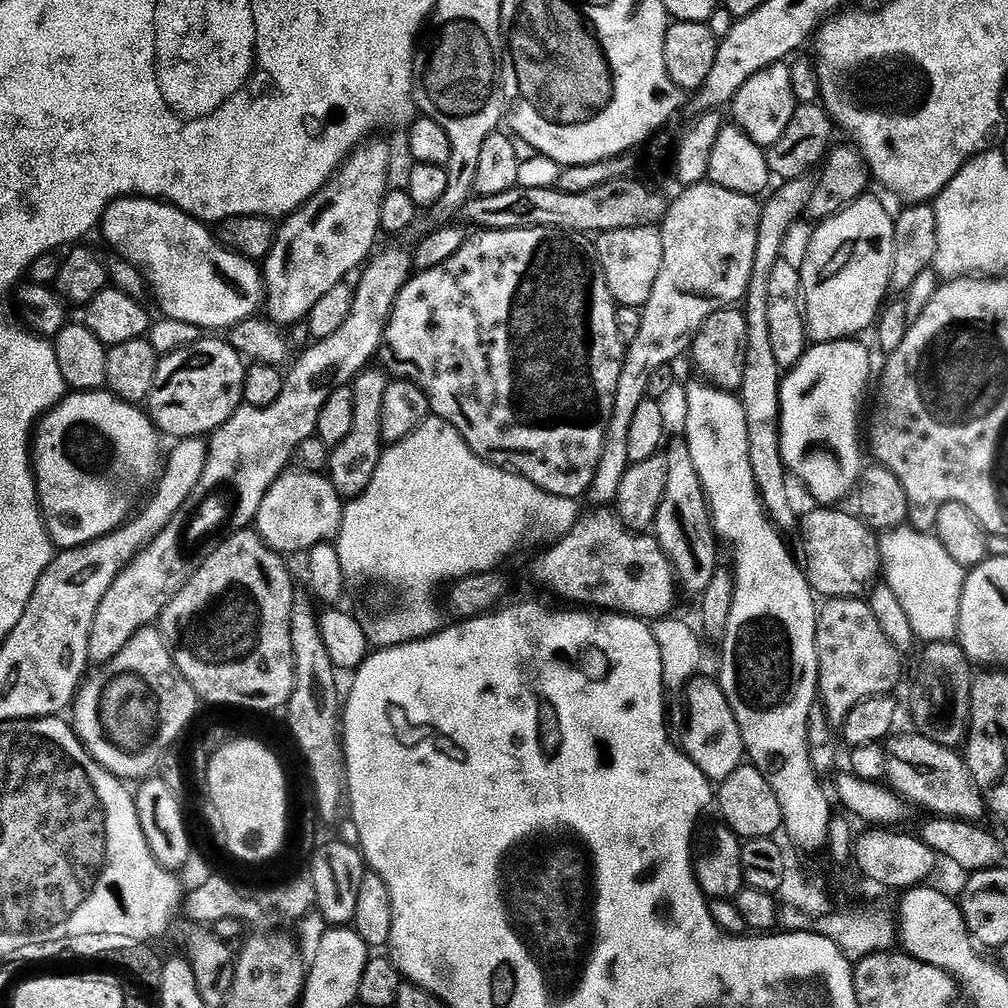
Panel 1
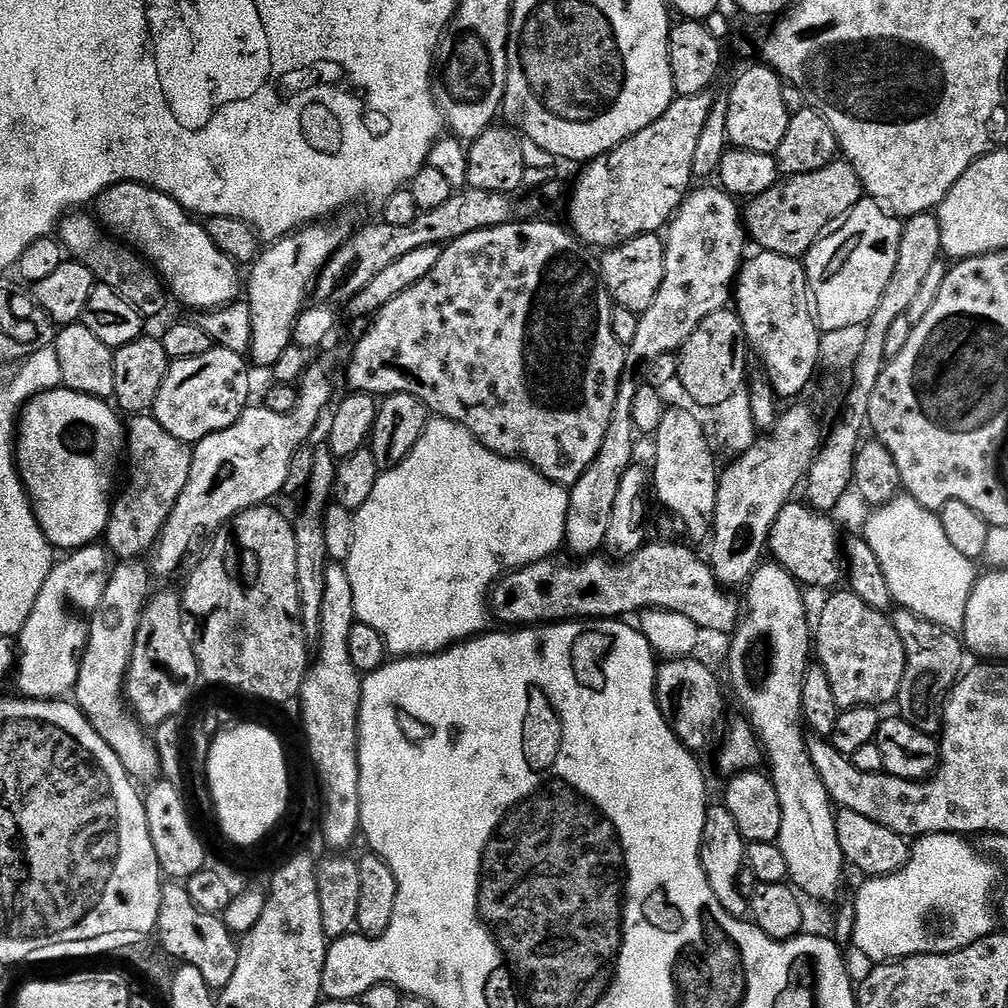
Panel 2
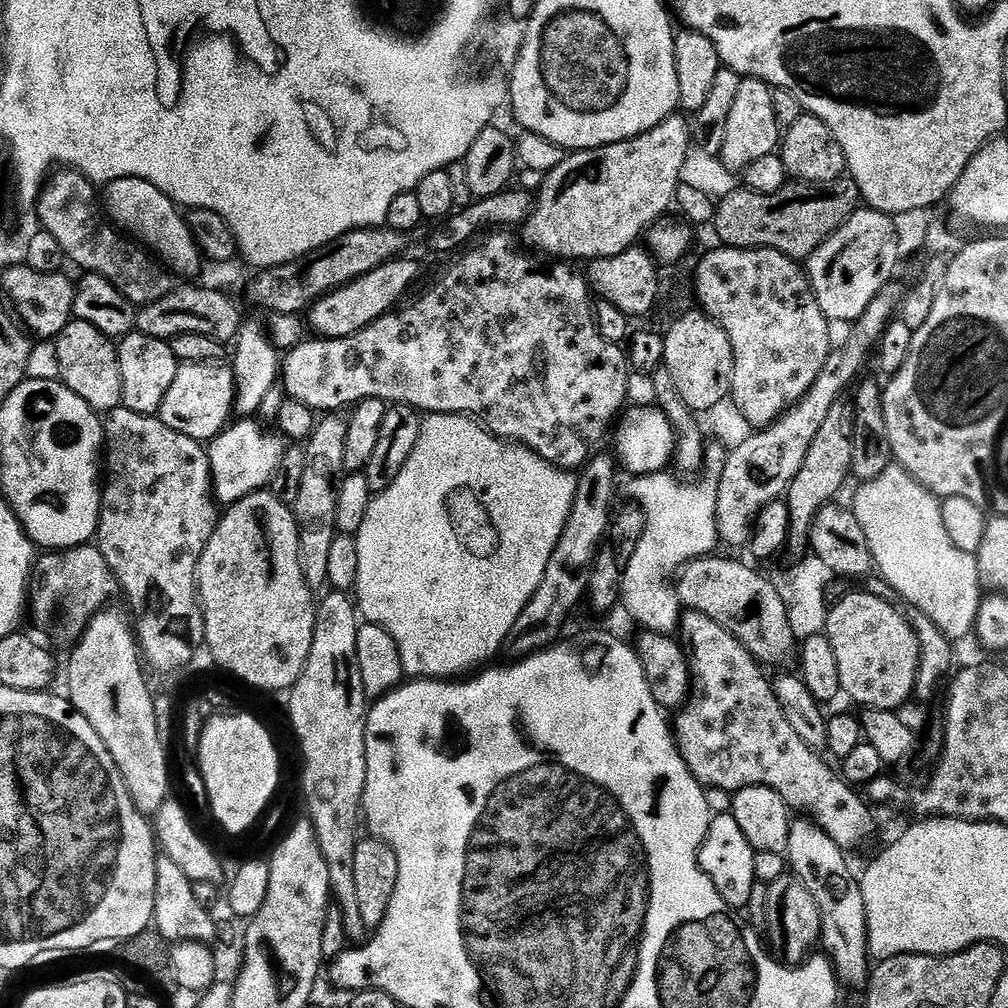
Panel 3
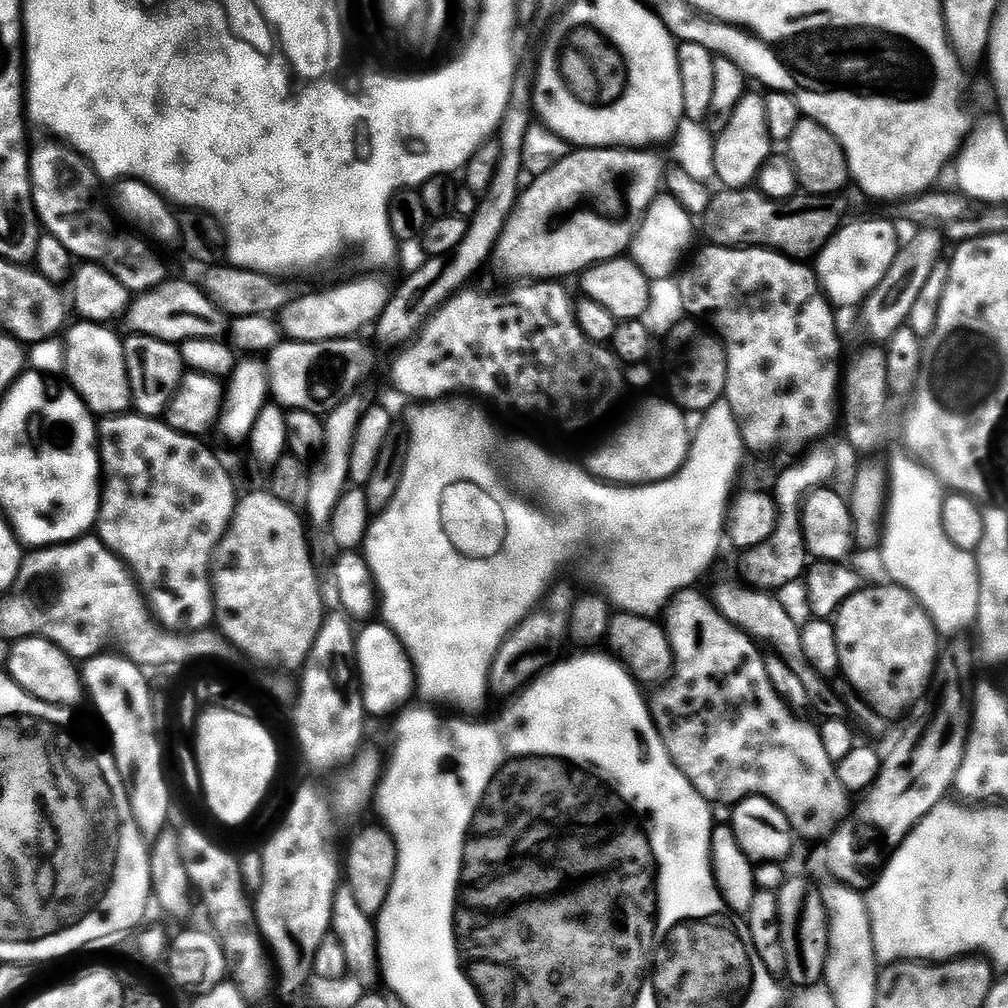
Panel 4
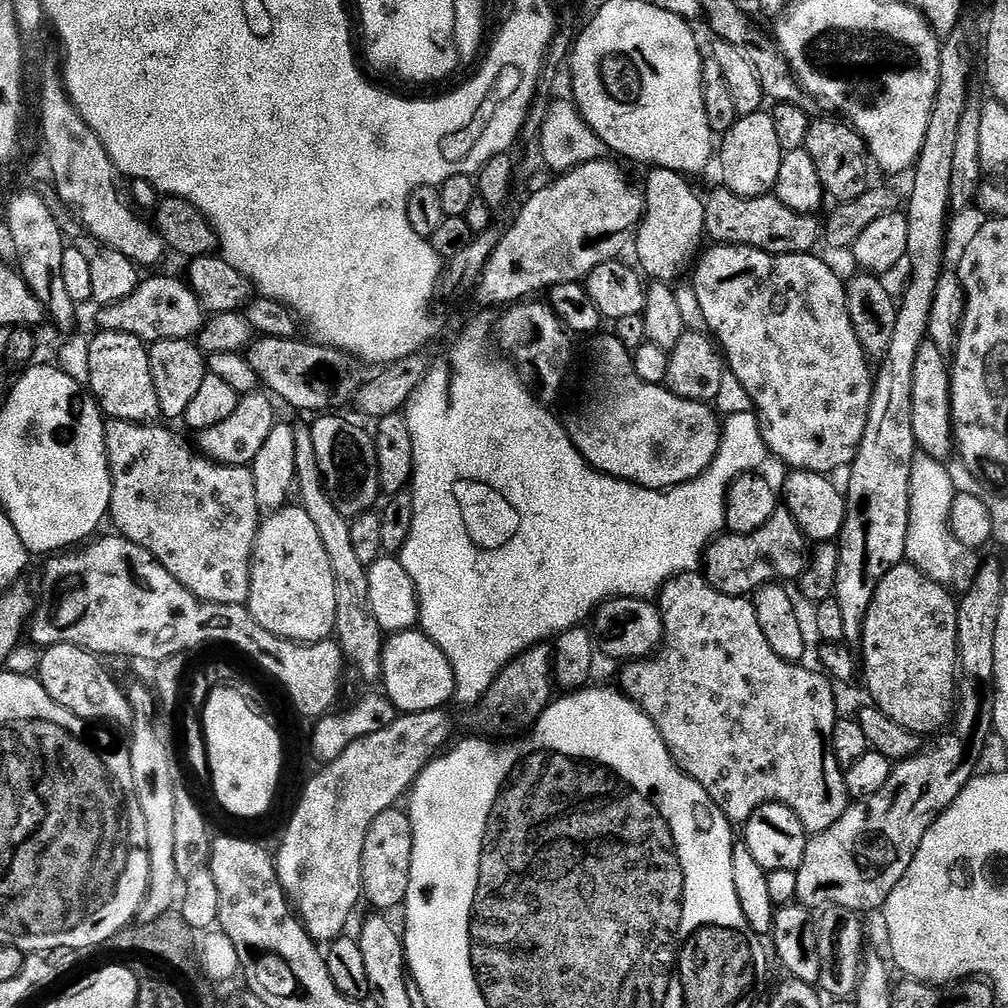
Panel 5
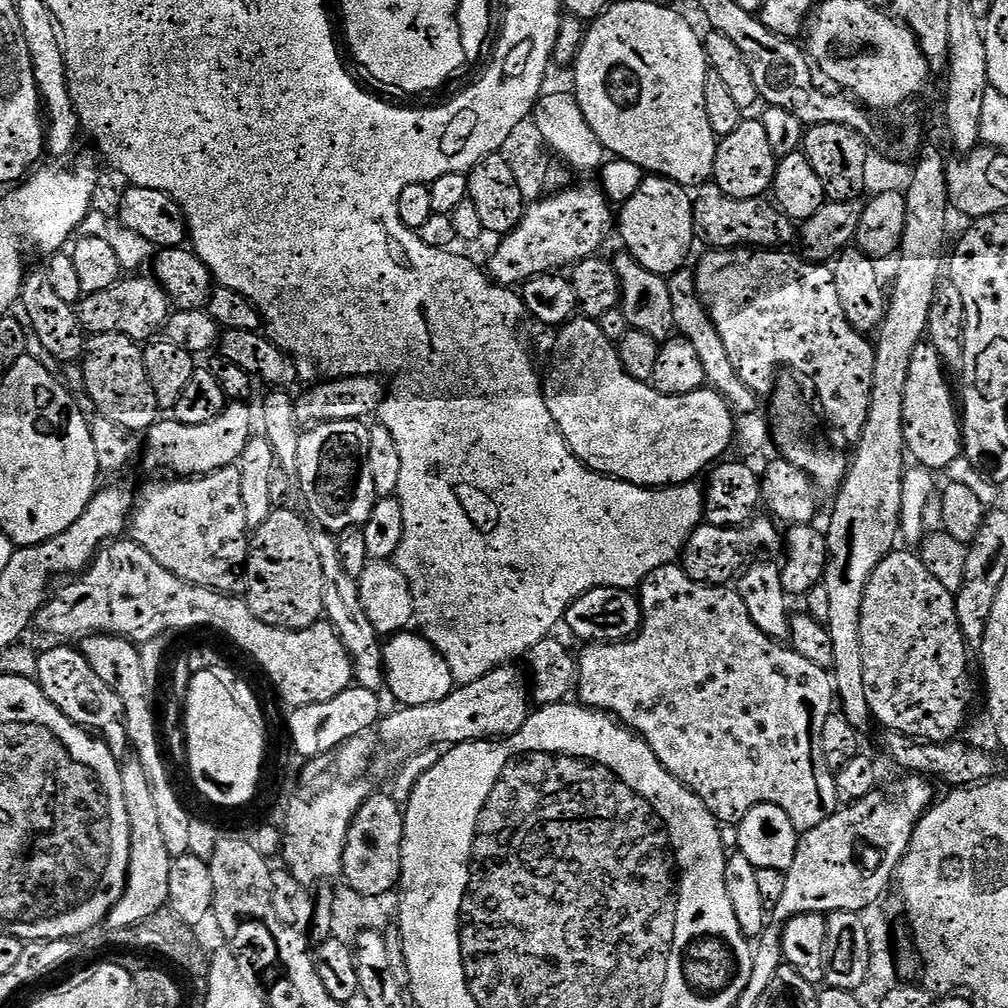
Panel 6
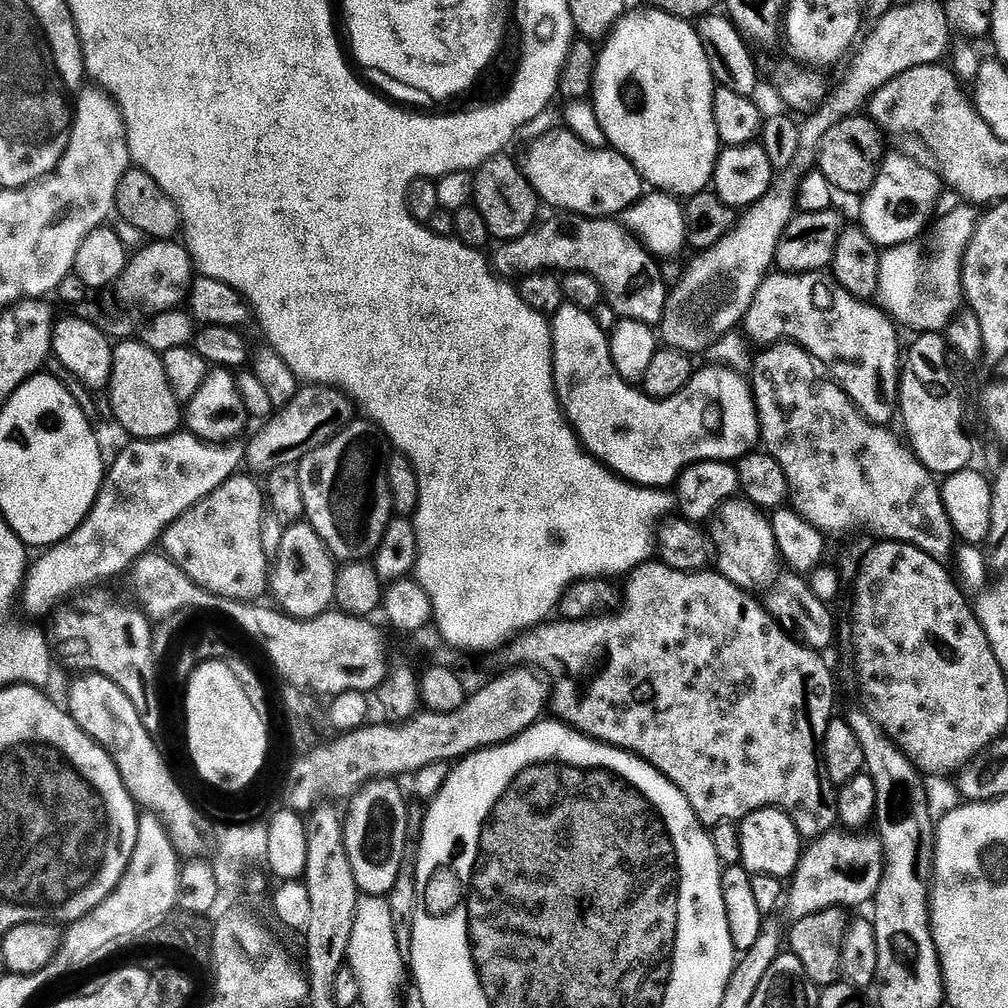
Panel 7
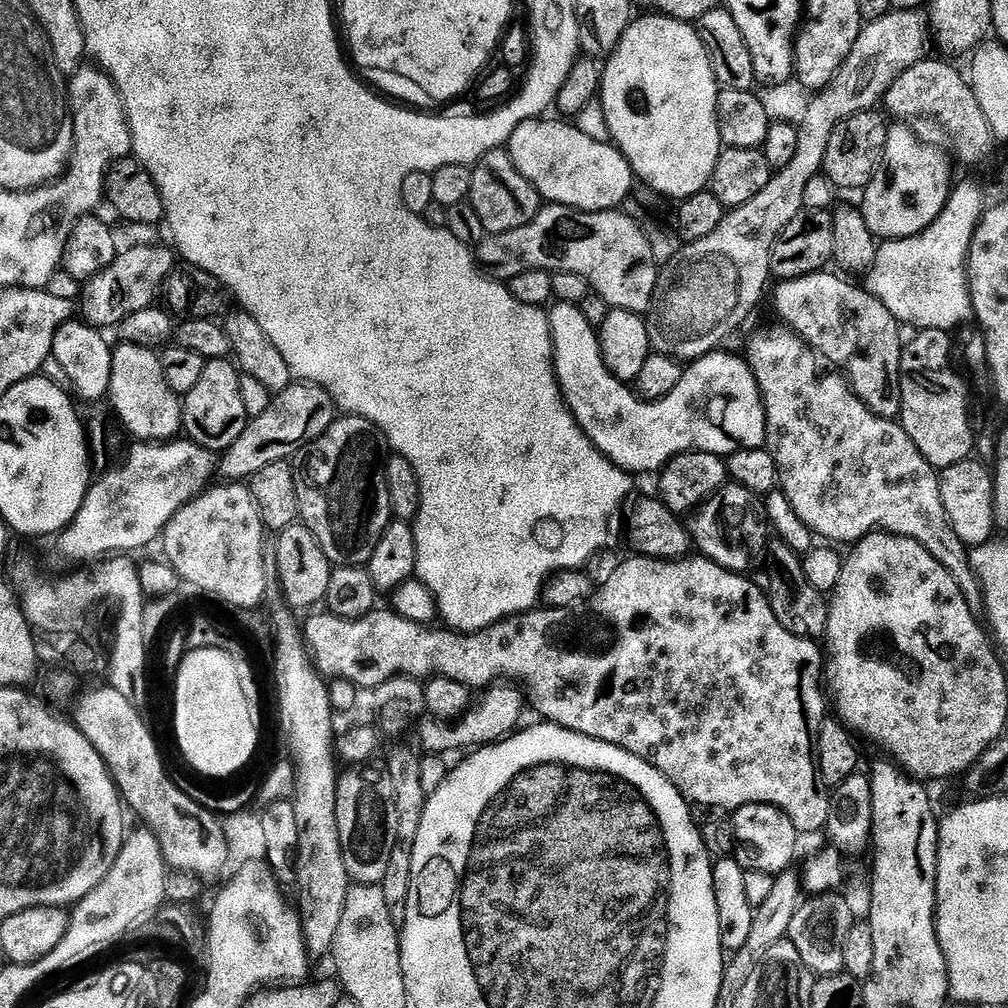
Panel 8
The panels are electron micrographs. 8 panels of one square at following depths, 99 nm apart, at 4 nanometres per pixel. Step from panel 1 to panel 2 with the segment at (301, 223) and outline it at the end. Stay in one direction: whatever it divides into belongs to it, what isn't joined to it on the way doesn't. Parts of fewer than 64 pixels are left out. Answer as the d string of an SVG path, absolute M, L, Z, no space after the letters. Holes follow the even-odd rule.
M335 220L317 222L289 232L269 243L251 265L252 273L246 276L246 303L252 315L250 360L255 367L257 364L260 368L268 368L278 363L284 351L293 347L292 327L309 303L310 286L315 285L316 275L354 231L353 225Z

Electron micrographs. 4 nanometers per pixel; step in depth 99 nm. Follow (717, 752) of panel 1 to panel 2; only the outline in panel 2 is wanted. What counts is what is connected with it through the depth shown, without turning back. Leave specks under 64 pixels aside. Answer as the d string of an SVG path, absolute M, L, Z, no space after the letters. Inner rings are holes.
M668 658L656 669L656 701L664 721L672 728L680 743L693 754L701 754L712 743L717 743L721 731L720 719L724 716L724 692L720 689L720 680L697 658Z

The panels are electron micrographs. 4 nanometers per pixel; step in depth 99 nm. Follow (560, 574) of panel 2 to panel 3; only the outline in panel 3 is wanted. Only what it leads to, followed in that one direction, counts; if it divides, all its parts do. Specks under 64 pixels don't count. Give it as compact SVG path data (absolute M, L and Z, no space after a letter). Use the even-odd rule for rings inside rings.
M720 555L700 556L680 569L674 587L680 596L681 605L689 612L701 612L706 614L706 618L718 622L735 640L742 642L757 661L763 662L765 665L780 663L792 651L793 653L797 651L798 639L791 632L787 606L784 604L779 590L776 589L775 584L768 576L766 578L762 573L755 572L754 569L747 568L746 565L739 564L738 561L727 560L726 557Z

